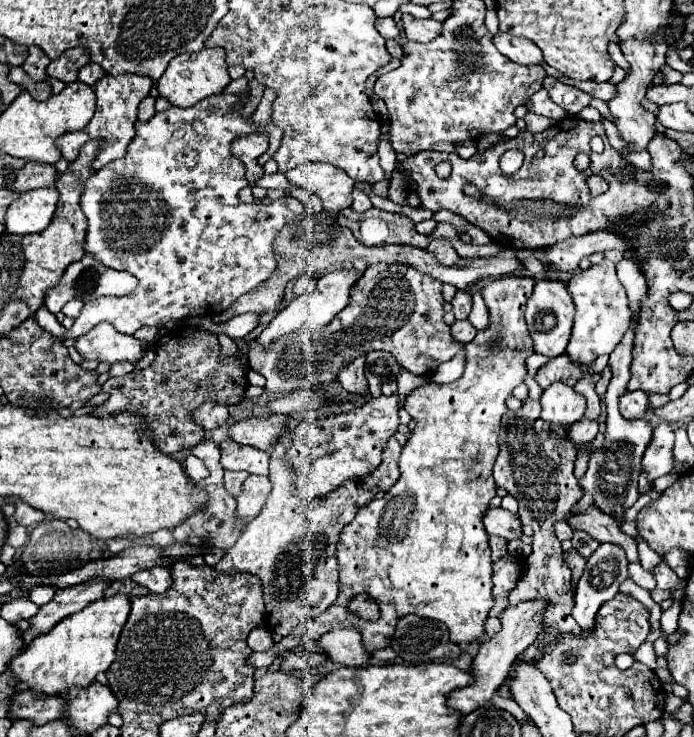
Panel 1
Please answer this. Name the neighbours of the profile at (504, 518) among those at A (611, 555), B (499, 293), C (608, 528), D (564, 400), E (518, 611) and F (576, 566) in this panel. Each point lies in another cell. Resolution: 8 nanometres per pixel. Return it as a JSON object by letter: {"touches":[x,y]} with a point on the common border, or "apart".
{"A":"apart","B":{"touches":[483,523]},"C":"apart","D":"apart","E":"apart","F":"apart"}

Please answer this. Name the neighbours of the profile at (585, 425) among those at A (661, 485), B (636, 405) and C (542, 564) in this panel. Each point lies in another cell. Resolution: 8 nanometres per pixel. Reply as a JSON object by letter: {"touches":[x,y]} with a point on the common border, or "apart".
{"A":"apart","B":"apart","C":{"touches":[569,439]}}

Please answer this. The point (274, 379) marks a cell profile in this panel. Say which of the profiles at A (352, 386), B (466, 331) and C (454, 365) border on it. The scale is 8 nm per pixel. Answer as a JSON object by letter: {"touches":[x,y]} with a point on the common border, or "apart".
{"A":{"touches":[347,364]},"B":{"touches":[454,339]},"C":{"touches":[445,361]}}

